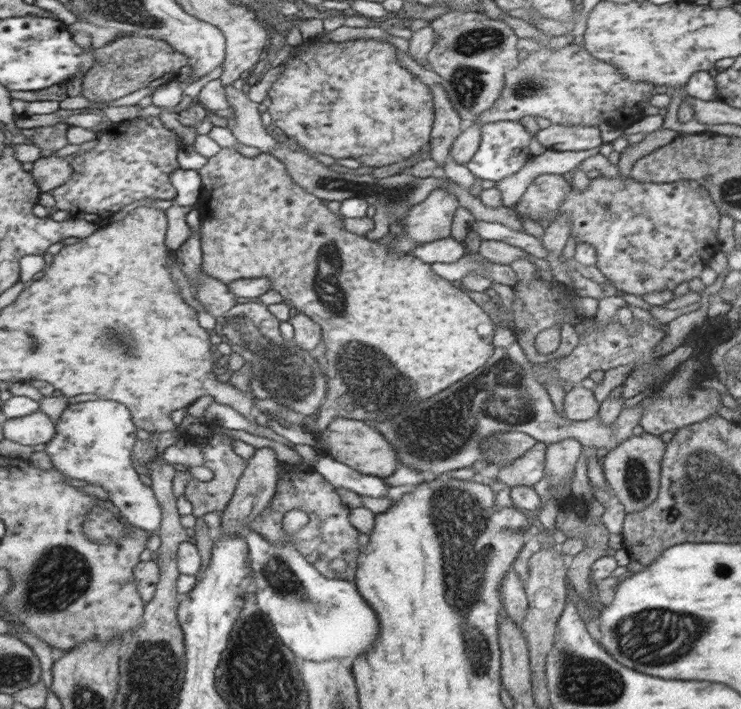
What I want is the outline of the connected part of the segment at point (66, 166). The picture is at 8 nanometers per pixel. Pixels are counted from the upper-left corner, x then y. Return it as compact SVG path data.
M52 155L35 160L31 172L44 192L52 192L72 178L74 169L65 158Z

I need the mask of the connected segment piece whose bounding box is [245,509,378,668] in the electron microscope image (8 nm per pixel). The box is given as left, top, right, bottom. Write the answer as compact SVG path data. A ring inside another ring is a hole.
M290 509L282 517L284 538L281 538L280 541L254 540L254 534L250 532L246 535L249 560L251 561L250 568L253 572L255 584L256 602L264 616L270 619L280 640L296 656L312 661L326 661L326 658L328 660L334 658L340 660L342 658L346 662L346 666L350 668L358 654L366 652L368 646L372 644L372 640L378 636L378 620L376 620L378 616L372 610L372 606L368 606L368 602L362 598L354 580L326 578L326 576L320 574L319 570L313 568L312 564L307 562L306 558L294 547L291 538L304 528L306 522L308 522L308 515L304 511Z

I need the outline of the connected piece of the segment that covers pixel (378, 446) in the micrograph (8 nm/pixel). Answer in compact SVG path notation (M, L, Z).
M336 418L327 425L327 430L317 434L317 439L326 444L330 458L365 475L387 477L400 466L392 444L364 421Z

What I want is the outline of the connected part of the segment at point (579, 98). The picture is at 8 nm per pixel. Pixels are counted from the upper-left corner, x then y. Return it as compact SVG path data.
M572 42L553 50L543 47L528 53L514 69L506 73L501 96L471 124L484 125L498 121L519 121L524 116L548 118L554 124L596 126L600 120L622 122L636 120L654 96L654 85L632 81L620 75L614 63L594 58L585 47Z

